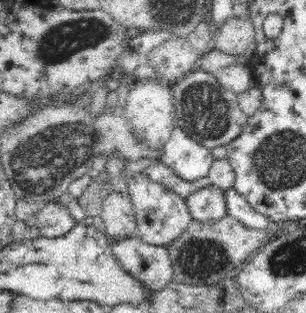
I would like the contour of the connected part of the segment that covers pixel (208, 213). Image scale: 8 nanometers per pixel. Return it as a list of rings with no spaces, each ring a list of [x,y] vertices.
[[[208,183],[188,195],[185,203],[194,220],[209,222],[225,212],[225,191]]]

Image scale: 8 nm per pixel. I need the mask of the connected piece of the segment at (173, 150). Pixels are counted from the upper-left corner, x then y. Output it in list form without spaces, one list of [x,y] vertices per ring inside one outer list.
[[[175,126],[163,146],[160,157],[161,161],[173,168],[180,178],[194,181],[208,176],[216,154]]]

